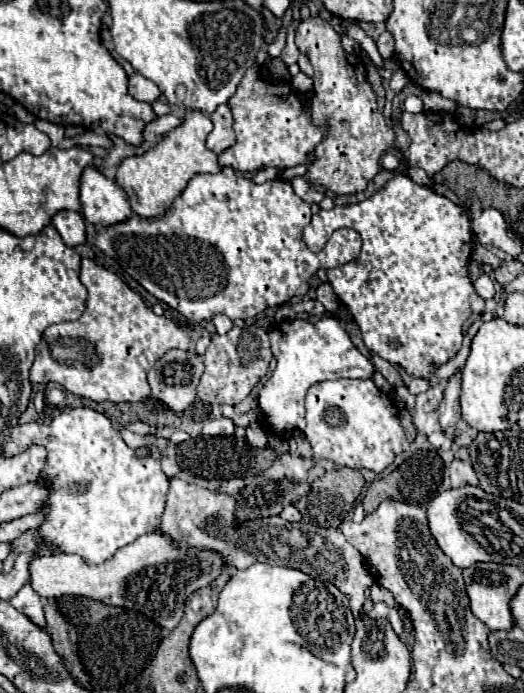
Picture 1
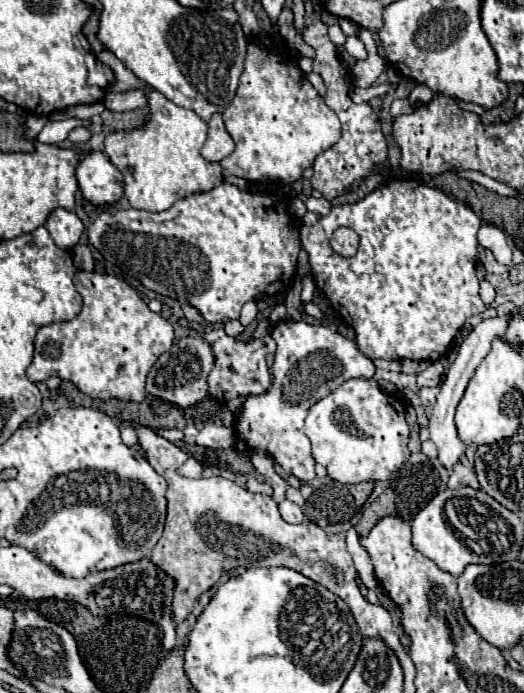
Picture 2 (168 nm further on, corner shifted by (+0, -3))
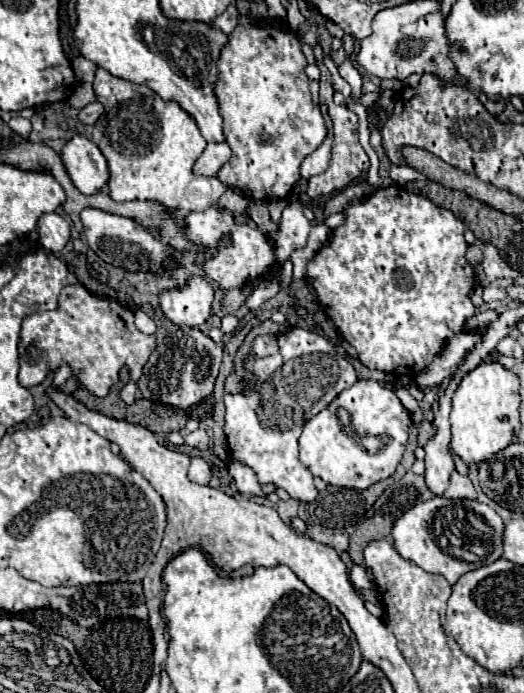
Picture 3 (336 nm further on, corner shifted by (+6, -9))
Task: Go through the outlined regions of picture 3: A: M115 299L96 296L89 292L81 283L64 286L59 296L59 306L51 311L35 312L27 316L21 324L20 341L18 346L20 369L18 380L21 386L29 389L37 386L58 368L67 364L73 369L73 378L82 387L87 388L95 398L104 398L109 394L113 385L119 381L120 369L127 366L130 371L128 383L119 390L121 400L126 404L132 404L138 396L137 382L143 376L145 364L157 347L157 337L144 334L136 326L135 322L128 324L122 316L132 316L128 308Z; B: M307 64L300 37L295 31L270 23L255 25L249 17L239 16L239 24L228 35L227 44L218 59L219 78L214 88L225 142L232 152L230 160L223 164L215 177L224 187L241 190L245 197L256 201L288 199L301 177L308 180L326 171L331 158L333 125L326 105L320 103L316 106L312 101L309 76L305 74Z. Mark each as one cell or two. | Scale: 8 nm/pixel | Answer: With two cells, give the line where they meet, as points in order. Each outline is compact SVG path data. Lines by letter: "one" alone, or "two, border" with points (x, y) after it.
A: one
B: two, border (319, 106), (327, 133), (323, 142), (299, 165), (299, 174), (301, 176)

